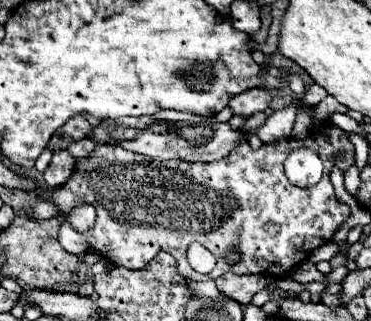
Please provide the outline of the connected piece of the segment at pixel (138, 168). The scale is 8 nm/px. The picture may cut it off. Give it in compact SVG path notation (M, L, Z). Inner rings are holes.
M325 121L321 127L325 133L317 129L315 137L305 139L305 147L311 147L309 143L321 143L325 174L315 187L305 189L291 185L283 173L283 161L293 145L303 145L297 139L279 139L271 145L261 145L259 151L253 151L243 141L231 157L215 163L159 161L135 155L123 147L97 145L89 159L79 161L75 177L51 193L51 203L65 215L83 203L93 205L97 223L81 235L71 227L63 227L59 243L75 255L95 249L107 261L127 269L143 269L159 251L165 251L177 261L179 273L195 281L217 279L227 271L235 275L263 273L279 279L291 273L297 263L305 261L313 249L331 241L335 231L351 215L349 205L337 199L329 179L335 167L335 153L329 145L337 145L337 167L343 173L355 163L355 147L349 135L331 121ZM195 241L217 257L217 265L209 275L193 271L187 263L187 247ZM227 247L239 247L239 263L231 265L225 261Z

